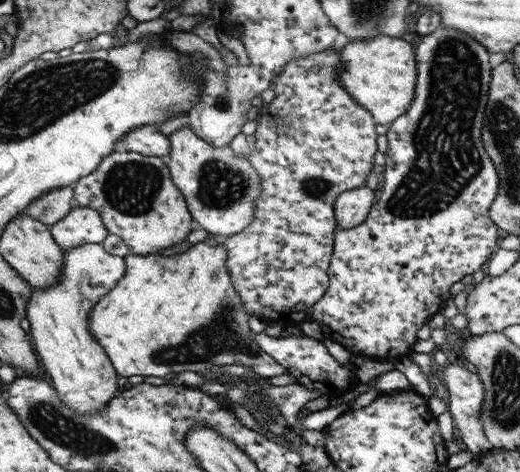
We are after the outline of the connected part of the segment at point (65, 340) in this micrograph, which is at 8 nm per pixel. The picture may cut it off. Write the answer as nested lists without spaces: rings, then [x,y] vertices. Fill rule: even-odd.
[[[87,243],[63,250],[62,267],[57,282],[45,288],[31,289],[32,293],[25,303],[25,318],[29,323],[34,352],[42,369],[50,377],[51,386],[69,408],[89,417],[113,398],[118,391],[116,371],[88,329],[89,311],[97,299],[114,287],[114,284],[124,275],[124,270],[123,257],[108,254],[100,244]]]

